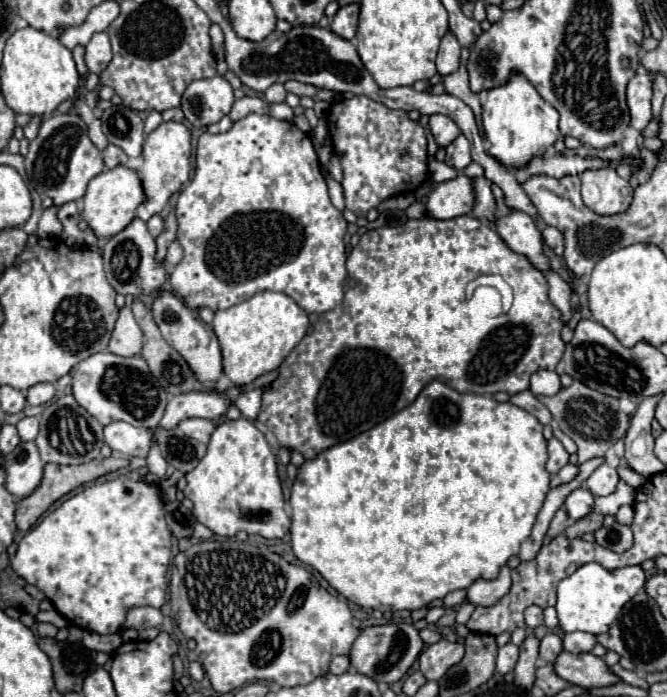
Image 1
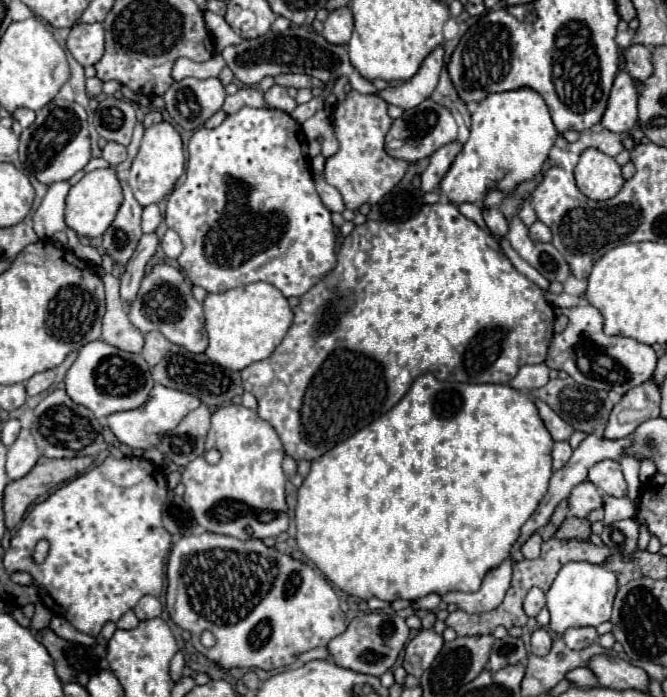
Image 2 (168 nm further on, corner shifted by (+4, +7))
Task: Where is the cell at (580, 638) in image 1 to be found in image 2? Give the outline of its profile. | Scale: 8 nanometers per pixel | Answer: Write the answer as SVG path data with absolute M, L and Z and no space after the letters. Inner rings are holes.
M569 628L563 634L563 640L571 650L583 650L583 648L595 644L599 640L599 634L595 628Z

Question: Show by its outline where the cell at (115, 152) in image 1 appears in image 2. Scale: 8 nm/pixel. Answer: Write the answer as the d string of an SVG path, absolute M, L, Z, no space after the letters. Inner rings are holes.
M107 142L107 146L103 148L103 158L111 164L111 166L117 166L121 162L127 160L127 148L117 144L117 142Z

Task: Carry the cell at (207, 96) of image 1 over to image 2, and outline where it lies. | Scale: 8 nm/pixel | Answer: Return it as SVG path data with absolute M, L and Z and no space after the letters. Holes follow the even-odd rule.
M185 78L171 84L167 94L163 94L163 100L171 124L193 132L199 130L217 110L221 110L225 88L219 78Z

